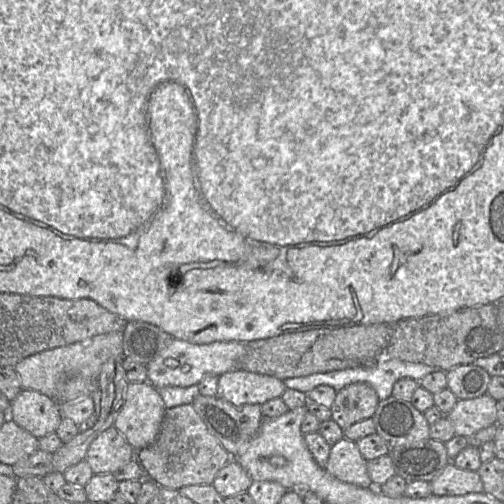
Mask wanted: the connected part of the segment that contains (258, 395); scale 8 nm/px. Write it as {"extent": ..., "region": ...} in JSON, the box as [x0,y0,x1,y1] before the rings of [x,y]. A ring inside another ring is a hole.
{"extent":[217,369,284,405],"region":[[[235,369],[218,377],[217,395],[233,405],[258,404],[282,396],[284,381],[253,372]]]}

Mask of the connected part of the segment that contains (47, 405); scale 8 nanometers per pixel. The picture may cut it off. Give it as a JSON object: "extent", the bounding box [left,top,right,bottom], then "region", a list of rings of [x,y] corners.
{"extent":[9,389,63,439],"region":[[[22,389],[10,401],[9,418],[39,439],[54,433],[63,417],[56,400],[38,391]]]}

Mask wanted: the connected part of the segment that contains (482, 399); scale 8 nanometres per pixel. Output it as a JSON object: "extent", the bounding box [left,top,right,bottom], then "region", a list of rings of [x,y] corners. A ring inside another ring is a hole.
{"extent":[446,393,497,437],"region":[[[487,393],[474,398],[457,400],[446,416],[457,436],[469,437],[481,429],[497,424],[497,401]]]}

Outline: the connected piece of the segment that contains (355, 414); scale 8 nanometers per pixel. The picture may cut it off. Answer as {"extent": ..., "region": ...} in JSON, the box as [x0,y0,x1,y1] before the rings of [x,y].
{"extent":[331,383,380,430],"region":[[[354,383],[336,392],[331,408],[331,419],[342,430],[354,423],[372,418],[380,400],[367,383]]]}

